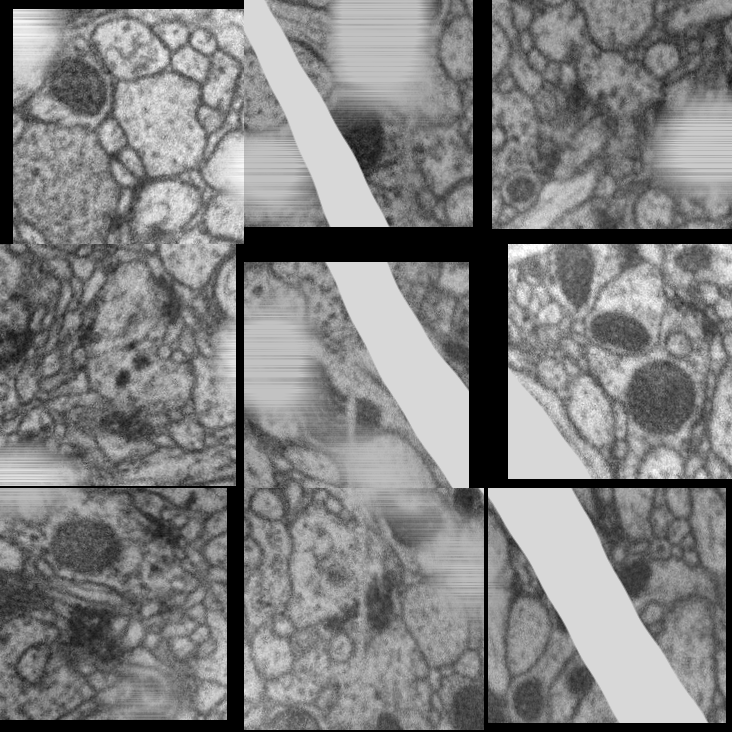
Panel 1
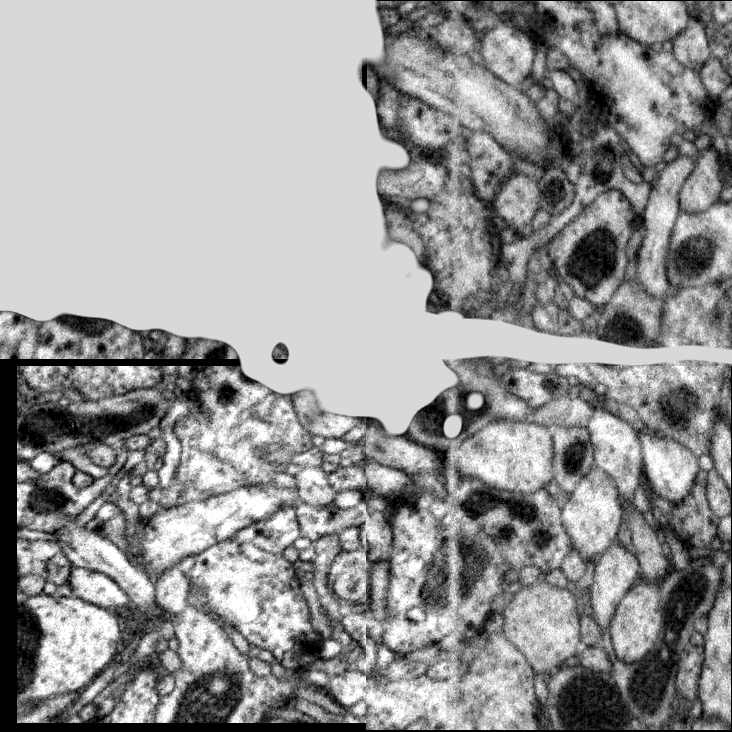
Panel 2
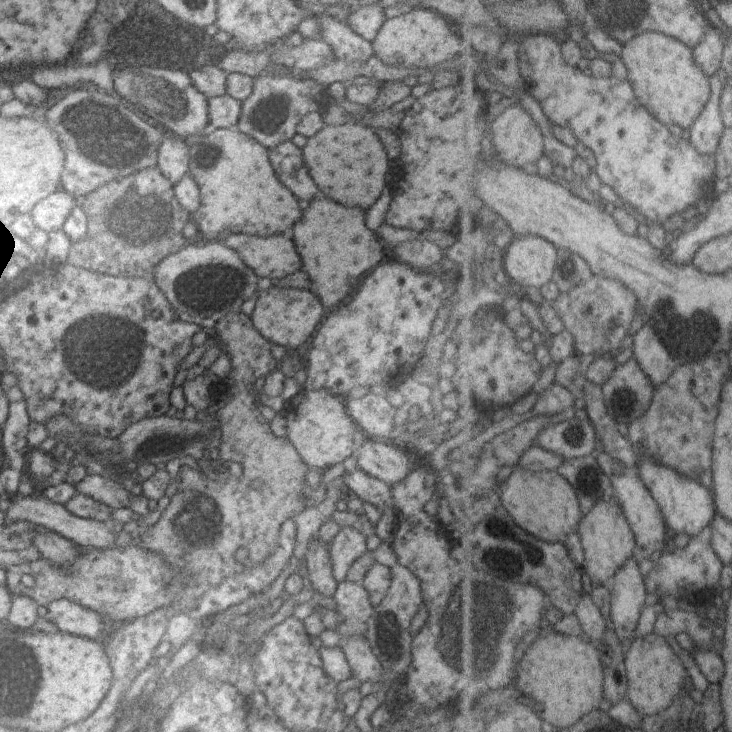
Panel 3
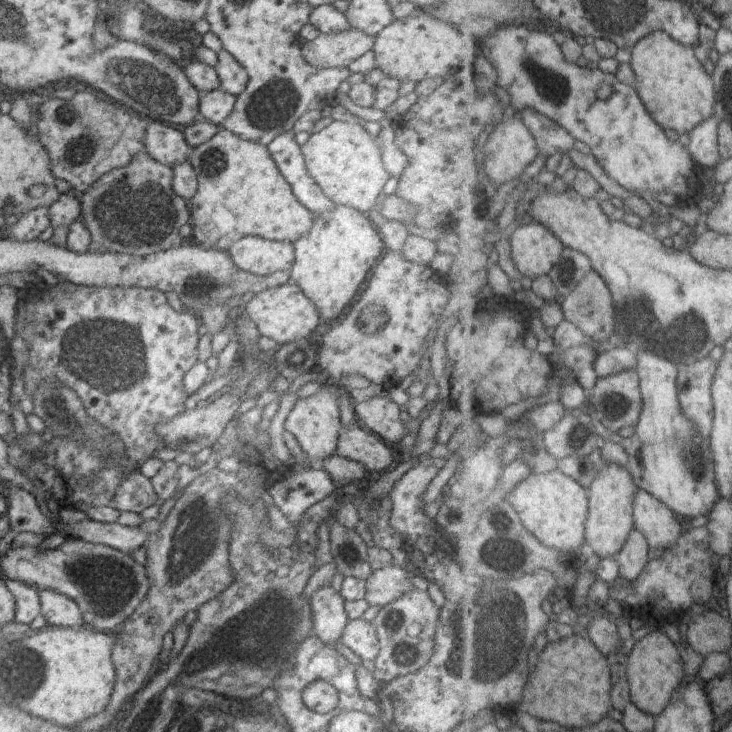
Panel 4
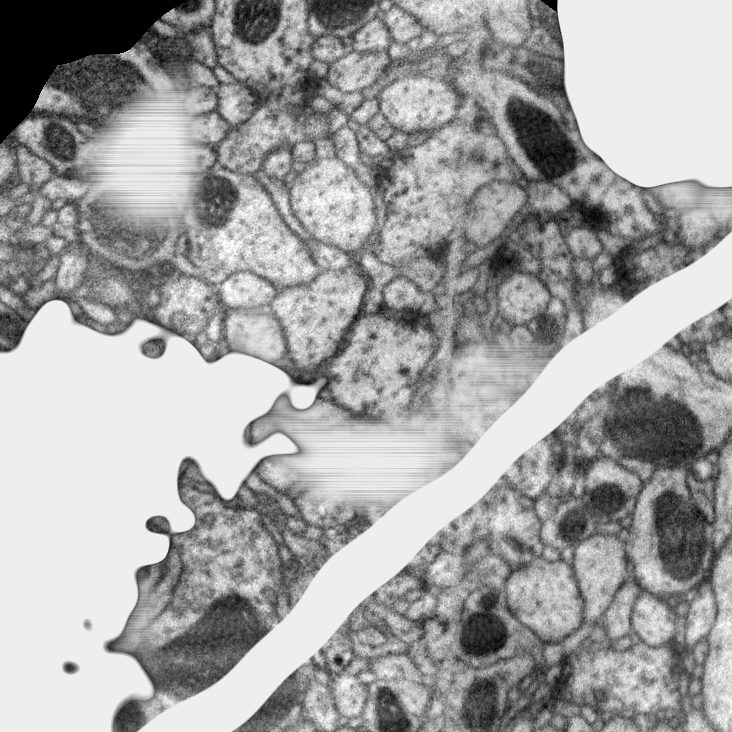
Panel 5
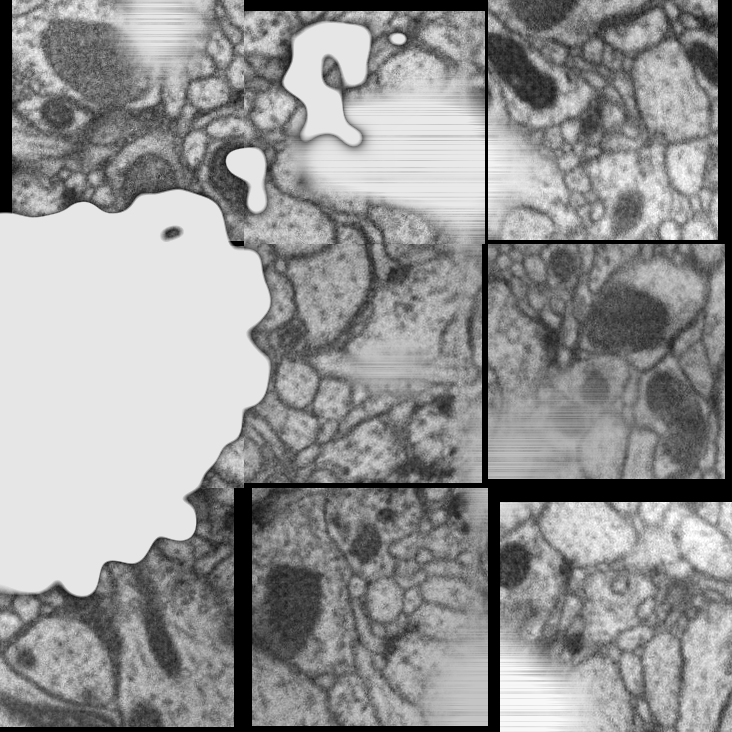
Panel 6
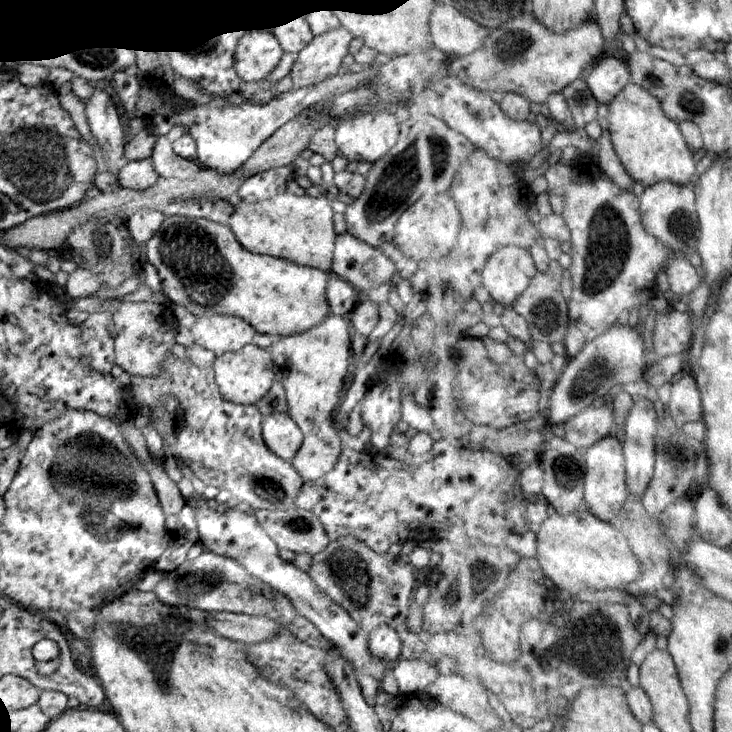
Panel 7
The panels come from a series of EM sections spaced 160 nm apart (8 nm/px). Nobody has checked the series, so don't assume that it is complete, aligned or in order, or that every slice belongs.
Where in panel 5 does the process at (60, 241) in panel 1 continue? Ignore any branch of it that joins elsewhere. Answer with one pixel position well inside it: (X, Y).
(125, 220)

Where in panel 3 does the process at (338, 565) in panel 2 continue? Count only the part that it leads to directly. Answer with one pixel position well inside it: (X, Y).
(354, 606)

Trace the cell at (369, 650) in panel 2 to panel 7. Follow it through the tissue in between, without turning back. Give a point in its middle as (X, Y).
(384, 641)

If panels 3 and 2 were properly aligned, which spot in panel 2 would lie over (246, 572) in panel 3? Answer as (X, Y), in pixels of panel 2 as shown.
(250, 531)

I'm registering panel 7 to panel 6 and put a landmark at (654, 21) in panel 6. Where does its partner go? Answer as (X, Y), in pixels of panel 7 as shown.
(618, 61)

